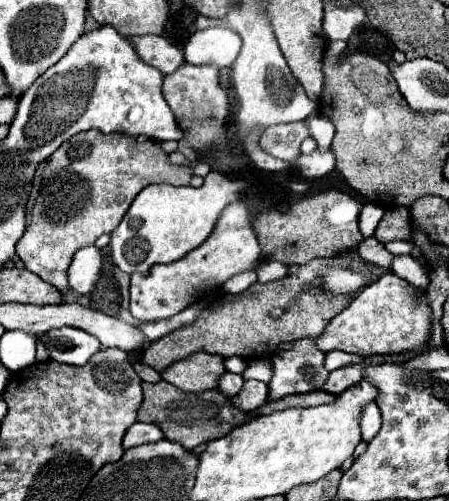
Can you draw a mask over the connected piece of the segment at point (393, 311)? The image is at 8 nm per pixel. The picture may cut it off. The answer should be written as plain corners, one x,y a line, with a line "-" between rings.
385,273
379,281
365,287
339,315
335,315
325,331
319,335
317,345
321,351
341,349
359,357
369,355
395,355
395,353
423,353
431,331
431,309
425,291
413,287
395,273

